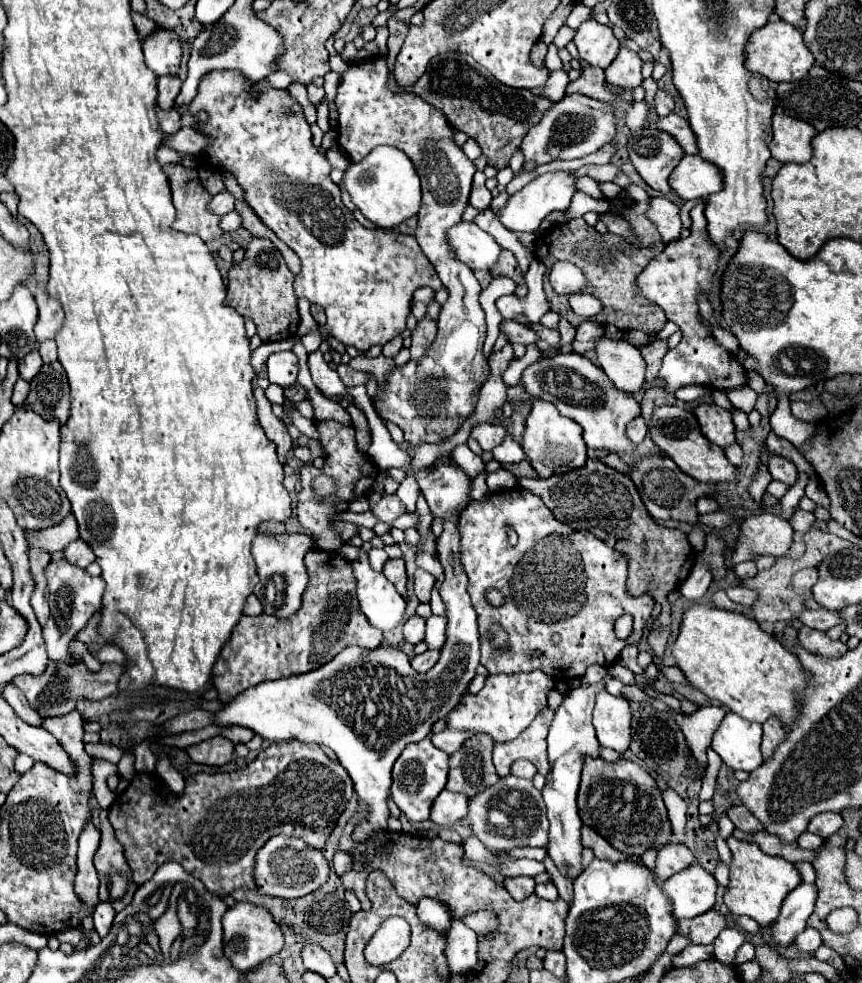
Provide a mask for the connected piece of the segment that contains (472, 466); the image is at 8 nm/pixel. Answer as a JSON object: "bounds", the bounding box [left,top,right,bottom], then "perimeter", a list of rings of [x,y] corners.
{"bounds":[453,445,485,479],"perimeter":[[[459,445],[459,447],[455,447],[453,449],[453,461],[471,477],[471,479],[475,479],[479,473],[483,473],[485,471],[485,463],[483,463],[483,459],[479,457],[479,455],[475,455],[467,445]]]}

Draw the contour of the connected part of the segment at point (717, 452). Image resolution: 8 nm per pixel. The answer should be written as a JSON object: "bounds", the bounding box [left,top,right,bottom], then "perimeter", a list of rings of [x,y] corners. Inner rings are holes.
{"bounds":[647,405,735,483],"perimeter":[[[663,405],[657,407],[647,421],[651,441],[669,455],[687,475],[691,475],[697,481],[705,483],[733,483],[735,481],[735,467],[727,461],[721,447],[713,445],[699,429],[699,423],[691,411],[685,411],[677,405]]]}

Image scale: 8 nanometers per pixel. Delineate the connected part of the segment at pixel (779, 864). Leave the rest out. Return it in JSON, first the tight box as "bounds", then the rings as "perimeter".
{"bounds":[723,835,801,927],"perimeter":[[[729,835],[727,845],[731,849],[731,877],[723,895],[725,905],[731,913],[747,915],[765,927],[775,921],[783,899],[801,883],[801,877],[793,863],[785,861],[783,857],[765,855],[757,843],[741,841],[735,835]]]}

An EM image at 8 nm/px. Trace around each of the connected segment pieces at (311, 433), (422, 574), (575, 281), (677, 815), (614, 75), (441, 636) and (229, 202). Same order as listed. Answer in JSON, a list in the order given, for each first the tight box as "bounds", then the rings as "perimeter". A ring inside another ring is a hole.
[{"bounds":[283,399,320,440],"perimeter":[[[285,399],[283,409],[289,413],[293,425],[299,429],[302,435],[314,440],[319,440],[320,435],[316,428],[315,422],[312,419],[307,419],[301,416],[299,411],[295,409],[295,403],[293,403],[293,401]]]},{"bounds":[413,569,435,603],"perimeter":[[[417,569],[415,571],[415,581],[413,581],[413,591],[417,595],[417,599],[421,603],[427,603],[429,601],[429,595],[431,595],[431,589],[435,585],[435,579],[431,573],[423,571],[423,569]]]},{"bounds":[549,261,587,295],"perimeter":[[[557,261],[549,273],[549,281],[553,285],[553,291],[559,295],[579,293],[587,283],[583,271],[569,261]]]},{"bounds":[663,787,687,843],"perimeter":[[[667,787],[663,791],[663,795],[665,795],[663,799],[665,799],[667,811],[669,811],[671,825],[673,825],[673,841],[683,843],[685,841],[685,811],[687,811],[687,803],[671,787]]]},{"bounds":[605,47,643,89],"perimeter":[[[621,47],[613,63],[605,69],[605,75],[611,85],[633,89],[643,83],[641,67],[643,67],[643,61],[639,59],[639,55],[627,47]]]},{"bounds":[425,615,447,649],"perimeter":[[[433,615],[427,619],[427,637],[425,641],[429,643],[431,649],[441,649],[445,643],[445,623],[447,619],[443,615]]]},{"bounds":[207,191,235,215],"perimeter":[[[225,191],[225,193],[215,195],[215,197],[209,201],[207,209],[209,209],[211,213],[215,213],[215,215],[227,215],[227,213],[233,211],[233,203],[235,203],[233,195],[231,195],[229,191]]]}]

